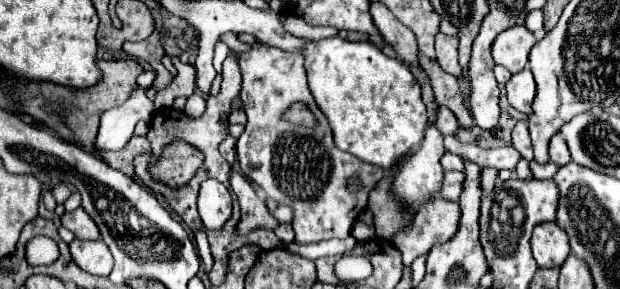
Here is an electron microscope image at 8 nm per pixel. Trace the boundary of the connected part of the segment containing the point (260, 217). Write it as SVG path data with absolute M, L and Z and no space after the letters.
M231 171L231 189L235 191L239 205L241 205L241 221L237 225L241 235L249 233L255 227L275 229L279 225L277 219L269 213L265 201L257 197L253 185L237 171Z

